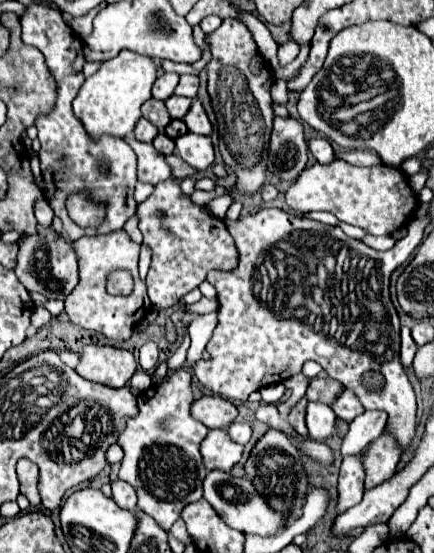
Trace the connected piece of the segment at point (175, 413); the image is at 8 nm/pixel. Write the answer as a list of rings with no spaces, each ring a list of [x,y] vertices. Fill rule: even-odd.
[[[179,368],[167,378],[167,382],[151,386],[143,394],[139,394],[137,398],[139,414],[127,420],[125,430],[117,438],[117,444],[125,452],[121,460],[119,478],[135,486],[139,500],[137,507],[153,516],[155,522],[166,531],[169,531],[180,518],[184,506],[201,499],[203,478],[207,476],[207,470],[199,454],[199,444],[207,436],[209,428],[193,420],[193,416],[189,414],[191,402],[193,402],[191,372],[187,368]],[[149,482],[193,482],[195,488],[187,494],[181,490],[173,492],[173,484],[149,484]]]

